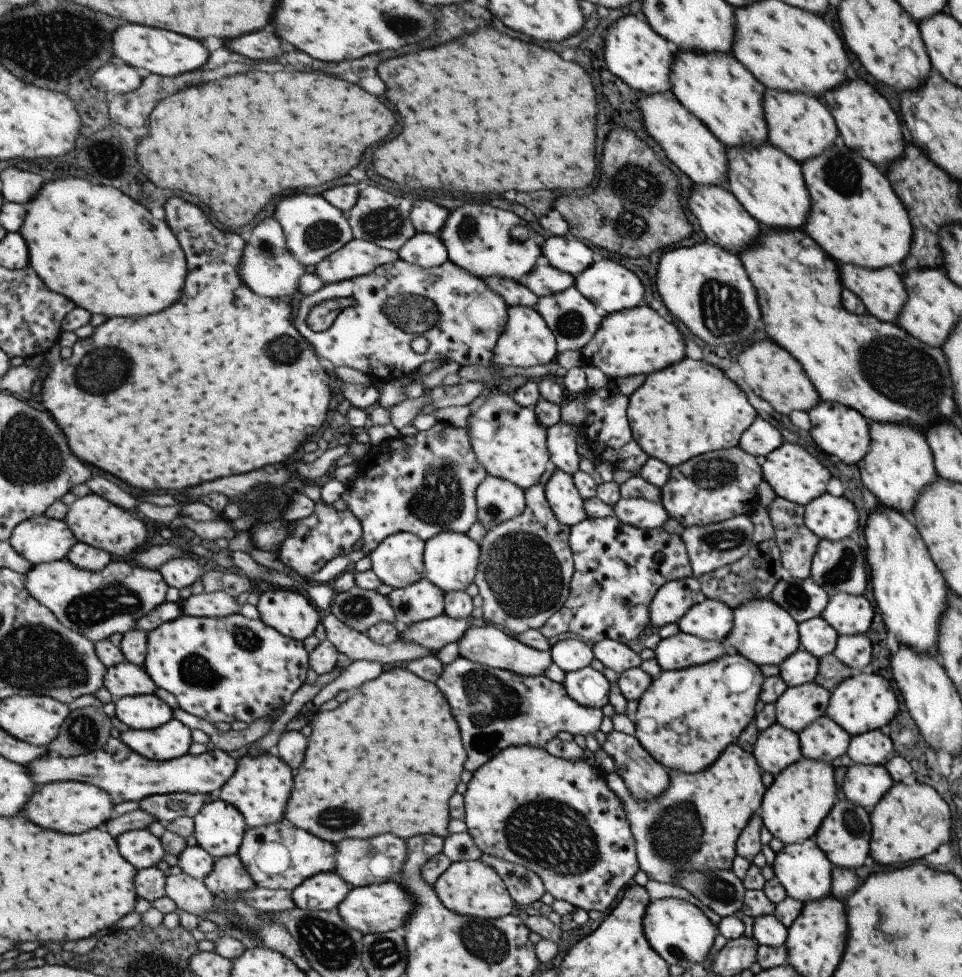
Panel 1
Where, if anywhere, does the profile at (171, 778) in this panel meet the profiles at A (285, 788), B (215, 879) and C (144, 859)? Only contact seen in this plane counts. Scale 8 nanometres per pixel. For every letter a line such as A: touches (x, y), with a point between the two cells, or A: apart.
A: touches (229, 778)
B: apart
C: apart

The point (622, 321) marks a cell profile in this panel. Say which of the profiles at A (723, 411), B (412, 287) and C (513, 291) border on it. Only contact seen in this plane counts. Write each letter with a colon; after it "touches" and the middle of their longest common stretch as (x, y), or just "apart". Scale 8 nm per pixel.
A: touches (665, 366)
B: apart
C: apart

